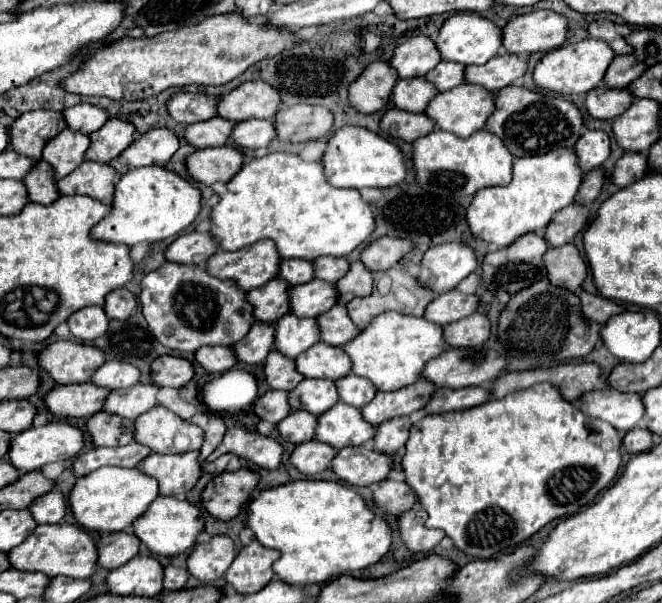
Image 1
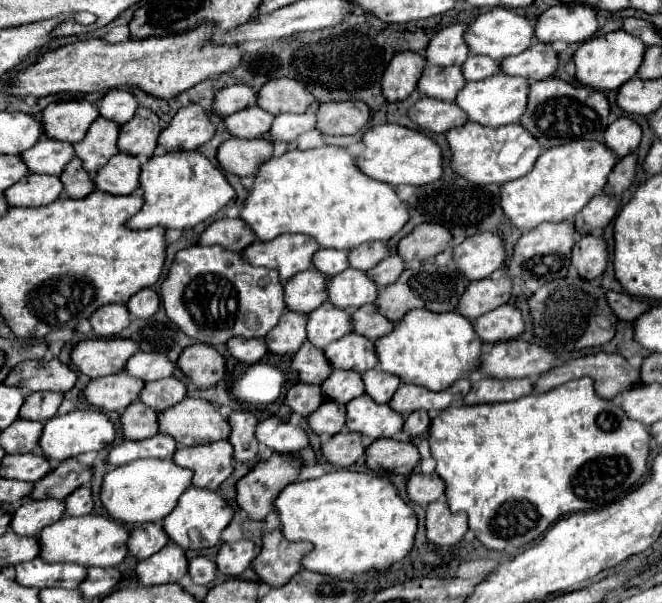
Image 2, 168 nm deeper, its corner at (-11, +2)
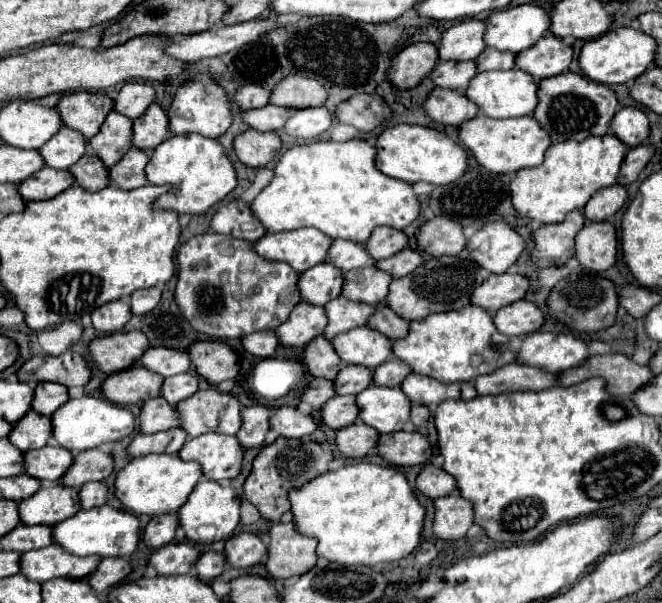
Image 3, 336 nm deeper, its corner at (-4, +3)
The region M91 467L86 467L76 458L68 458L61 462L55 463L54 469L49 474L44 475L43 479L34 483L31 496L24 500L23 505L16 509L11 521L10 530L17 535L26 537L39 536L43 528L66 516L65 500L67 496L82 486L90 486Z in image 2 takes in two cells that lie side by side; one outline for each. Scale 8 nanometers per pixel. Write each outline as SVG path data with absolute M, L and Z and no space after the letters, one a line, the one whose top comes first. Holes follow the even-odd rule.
M68 458L55 463L54 469L43 479L34 483L30 498L48 499L57 498L64 500L67 496L82 486L90 486L91 467L86 467L76 458Z
M28 497L13 514L10 530L26 537L39 536L43 528L58 522L63 516L66 516L65 500Z

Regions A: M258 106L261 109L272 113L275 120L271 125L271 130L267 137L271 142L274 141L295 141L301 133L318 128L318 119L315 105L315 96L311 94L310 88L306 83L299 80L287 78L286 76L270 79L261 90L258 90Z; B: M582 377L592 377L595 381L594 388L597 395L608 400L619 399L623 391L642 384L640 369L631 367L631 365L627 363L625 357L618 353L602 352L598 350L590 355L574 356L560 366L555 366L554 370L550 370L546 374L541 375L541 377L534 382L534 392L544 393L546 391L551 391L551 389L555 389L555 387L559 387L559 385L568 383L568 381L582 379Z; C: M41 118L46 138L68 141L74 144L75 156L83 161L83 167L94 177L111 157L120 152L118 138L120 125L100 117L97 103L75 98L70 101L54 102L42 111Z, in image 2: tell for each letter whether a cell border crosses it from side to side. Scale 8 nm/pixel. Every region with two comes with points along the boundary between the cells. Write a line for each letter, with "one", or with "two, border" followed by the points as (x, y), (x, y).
A: two, border (313, 108), (299, 113), (283, 112), (275, 116)
B: one
C: two, border (99, 117), (90, 125), (84, 136), (74, 144)

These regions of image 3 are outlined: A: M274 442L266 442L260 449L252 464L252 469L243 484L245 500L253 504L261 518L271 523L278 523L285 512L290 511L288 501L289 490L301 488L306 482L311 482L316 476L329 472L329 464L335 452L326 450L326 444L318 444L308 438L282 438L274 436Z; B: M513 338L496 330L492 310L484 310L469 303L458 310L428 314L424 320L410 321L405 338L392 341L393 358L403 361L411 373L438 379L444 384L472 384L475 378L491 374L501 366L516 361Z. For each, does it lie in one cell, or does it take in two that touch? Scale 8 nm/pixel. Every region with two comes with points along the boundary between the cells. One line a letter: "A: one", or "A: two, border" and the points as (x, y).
A: one
B: one

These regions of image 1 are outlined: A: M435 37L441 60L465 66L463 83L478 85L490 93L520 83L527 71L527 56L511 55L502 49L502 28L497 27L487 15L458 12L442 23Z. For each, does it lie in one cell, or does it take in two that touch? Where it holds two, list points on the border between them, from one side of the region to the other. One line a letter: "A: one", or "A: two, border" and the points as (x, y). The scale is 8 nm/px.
A: two, border (501, 50), (482, 64), (465, 66)

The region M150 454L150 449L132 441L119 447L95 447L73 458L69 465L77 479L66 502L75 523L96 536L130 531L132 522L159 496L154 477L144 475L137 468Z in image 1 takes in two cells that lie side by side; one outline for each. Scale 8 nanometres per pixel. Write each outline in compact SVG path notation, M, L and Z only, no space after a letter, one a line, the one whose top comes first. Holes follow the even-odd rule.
M132 441L119 447L95 447L87 450L69 462L71 471L76 478L84 477L96 469L105 466L120 468L137 468L139 463L149 457L150 449Z
M105 466L77 478L66 502L74 515L75 523L81 529L102 536L130 531L132 522L140 517L158 496L159 489L154 477L144 475L138 468Z

